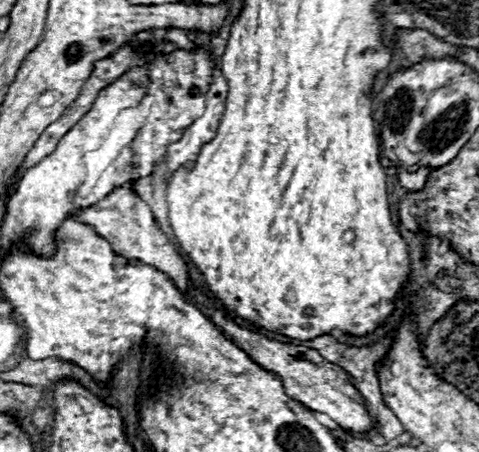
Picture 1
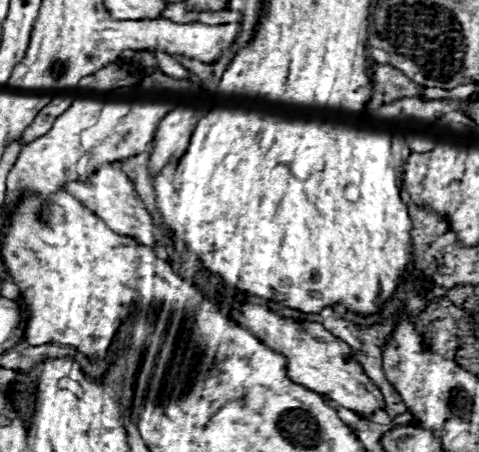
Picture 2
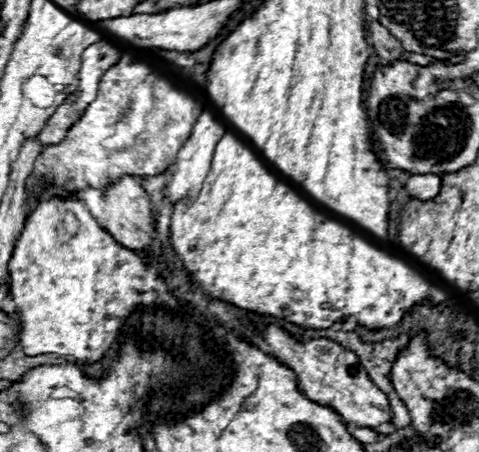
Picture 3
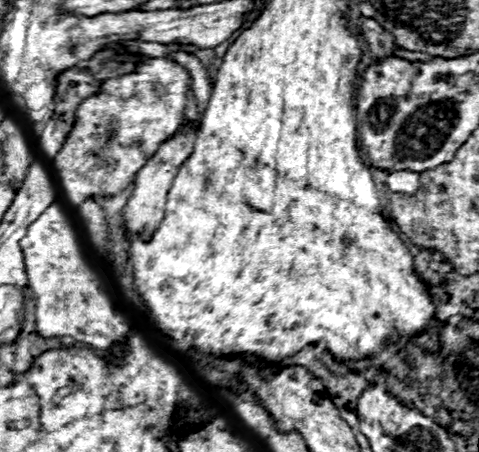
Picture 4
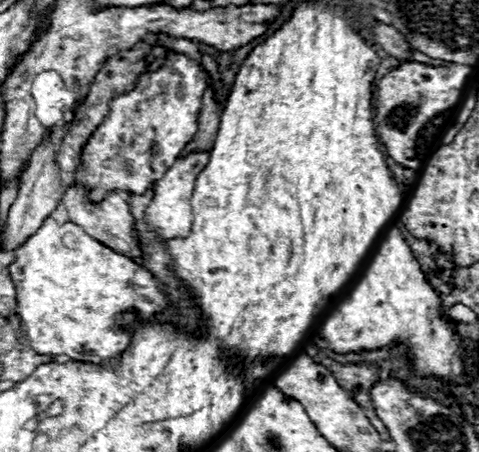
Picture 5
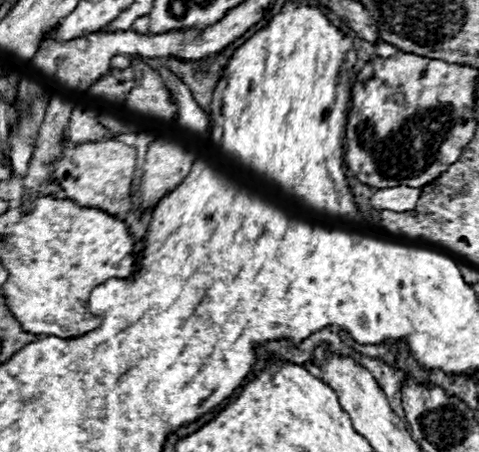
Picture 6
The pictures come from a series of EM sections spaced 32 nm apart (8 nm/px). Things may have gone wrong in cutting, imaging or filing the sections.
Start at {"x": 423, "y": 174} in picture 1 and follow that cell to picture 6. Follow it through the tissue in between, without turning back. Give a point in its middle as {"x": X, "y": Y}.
{"x": 399, "y": 198}

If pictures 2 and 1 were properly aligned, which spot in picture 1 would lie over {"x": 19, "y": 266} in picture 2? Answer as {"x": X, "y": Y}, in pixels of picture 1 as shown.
{"x": 12, "y": 288}

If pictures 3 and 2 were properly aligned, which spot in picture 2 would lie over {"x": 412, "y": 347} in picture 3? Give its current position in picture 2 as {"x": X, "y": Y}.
{"x": 402, "y": 340}

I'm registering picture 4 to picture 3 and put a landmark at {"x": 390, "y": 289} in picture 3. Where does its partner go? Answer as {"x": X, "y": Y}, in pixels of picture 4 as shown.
{"x": 363, "y": 309}

